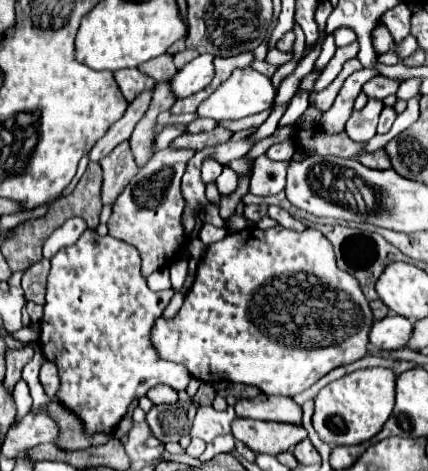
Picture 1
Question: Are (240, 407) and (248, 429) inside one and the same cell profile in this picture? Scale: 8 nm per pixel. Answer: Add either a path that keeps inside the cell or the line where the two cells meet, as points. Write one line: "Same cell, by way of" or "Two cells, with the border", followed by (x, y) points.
Two cells, with the border (237, 417), (301, 425)

